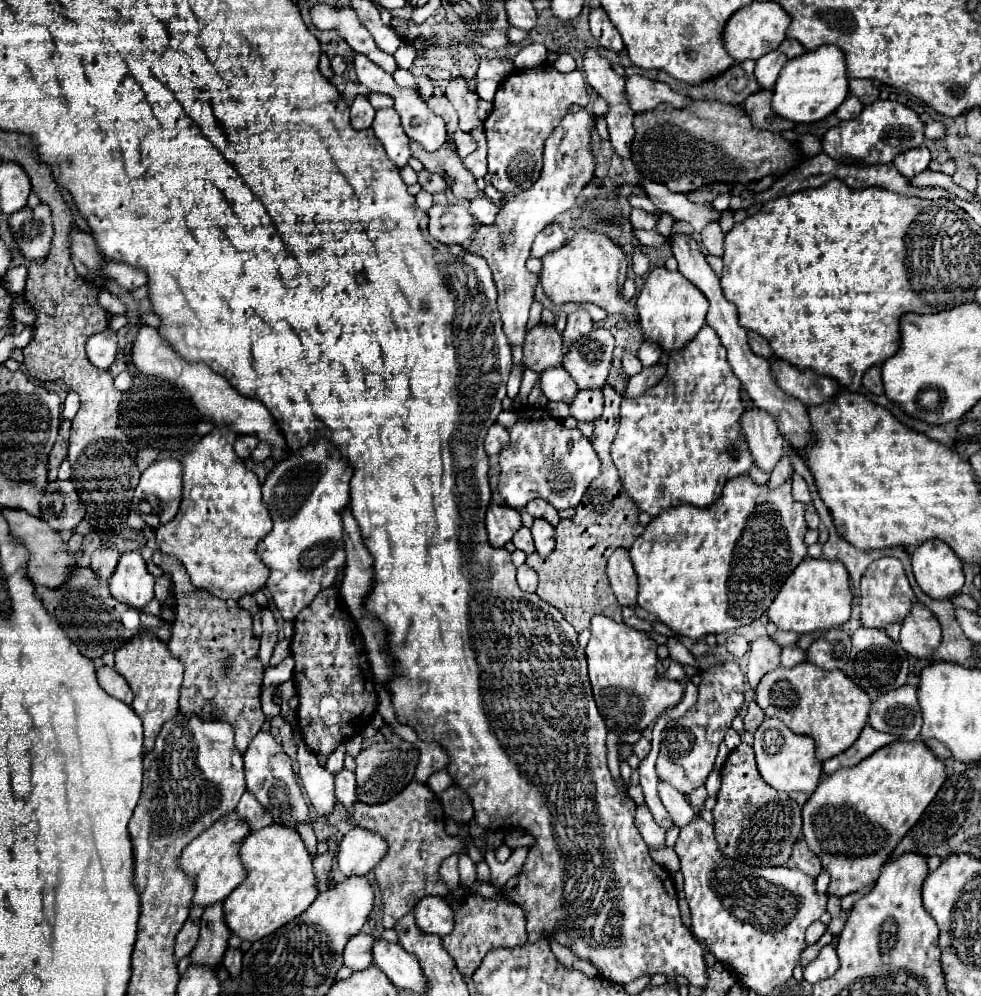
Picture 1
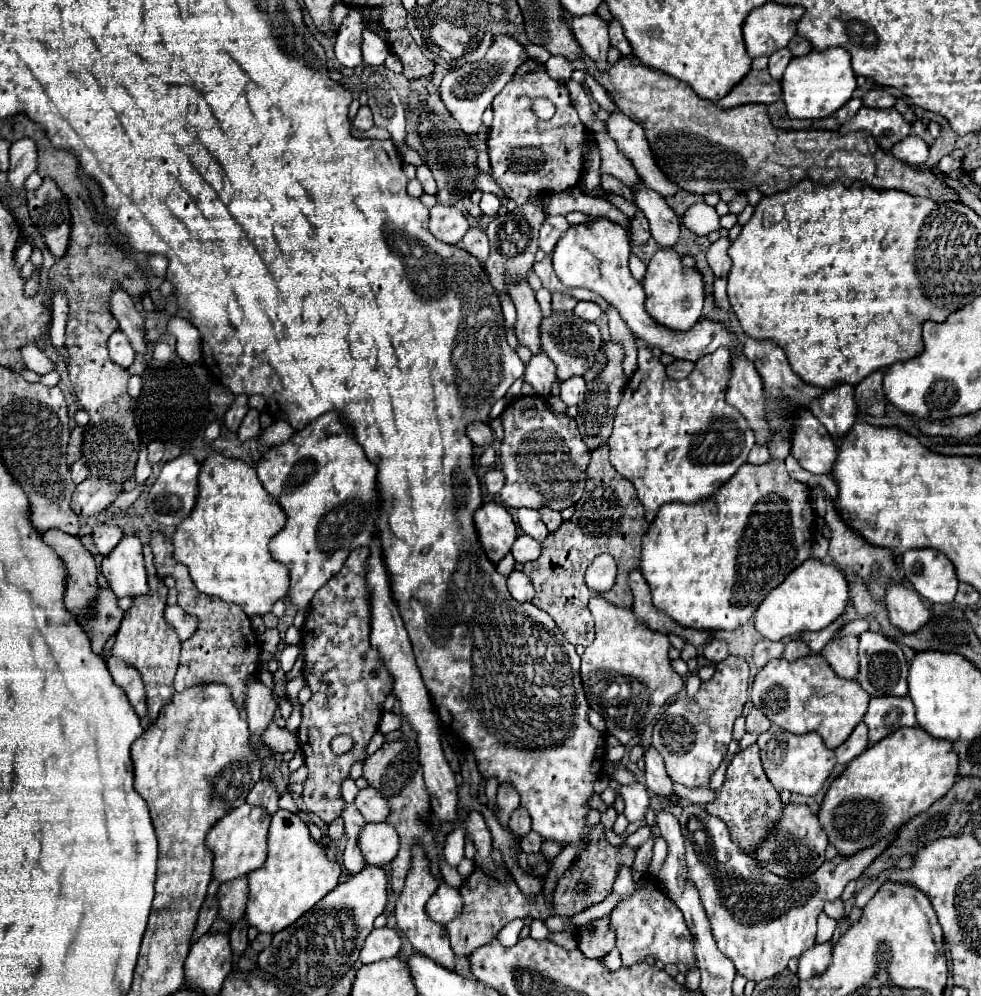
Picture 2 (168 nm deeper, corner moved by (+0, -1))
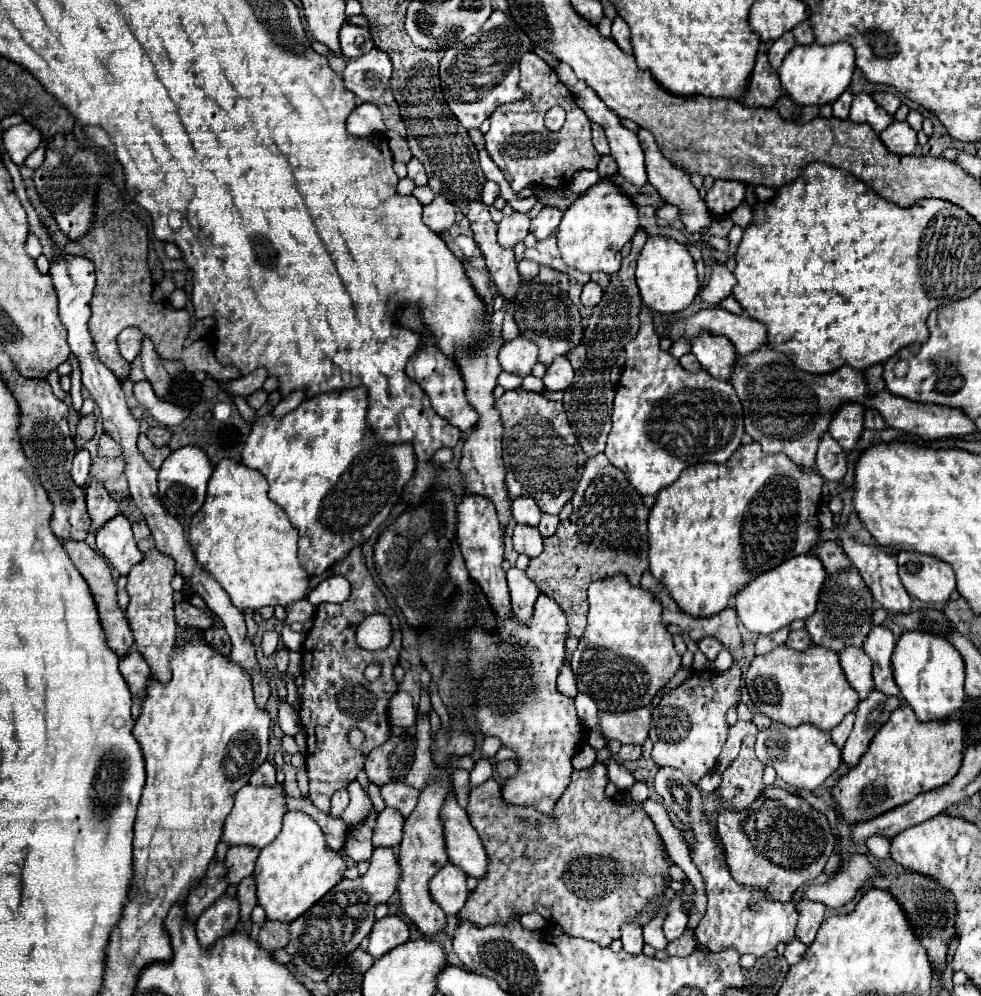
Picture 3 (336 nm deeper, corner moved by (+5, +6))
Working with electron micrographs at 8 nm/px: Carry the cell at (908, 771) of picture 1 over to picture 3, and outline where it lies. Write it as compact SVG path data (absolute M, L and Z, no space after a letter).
M901 704L887 724L875 734L871 748L859 766L833 788L833 798L845 820L857 824L871 820L887 810L907 804L917 794L947 784L963 762L963 724L957 716L945 720L919 722L909 704Z

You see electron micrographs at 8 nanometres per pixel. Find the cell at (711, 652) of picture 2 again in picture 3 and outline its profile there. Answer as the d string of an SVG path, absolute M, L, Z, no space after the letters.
M703 638L703 640L699 642L699 650L707 656L709 662L713 662L713 660L717 658L717 654L723 650L723 646L721 646L715 638Z

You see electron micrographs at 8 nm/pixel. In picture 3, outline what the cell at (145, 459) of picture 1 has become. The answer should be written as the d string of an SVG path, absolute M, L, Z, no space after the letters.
M153 424L149 430L147 430L147 436L149 440L155 444L155 446L167 446L169 440L171 440L171 432L167 426L161 426L161 424Z

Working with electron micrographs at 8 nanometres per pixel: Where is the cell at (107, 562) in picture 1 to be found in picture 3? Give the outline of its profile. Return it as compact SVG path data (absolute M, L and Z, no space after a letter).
M97 480L89 482L89 486L85 488L85 494L87 494L87 508L91 512L93 528L99 528L101 524L105 524L105 520L111 520L111 516L119 512L119 504L115 496L111 496L107 488Z

